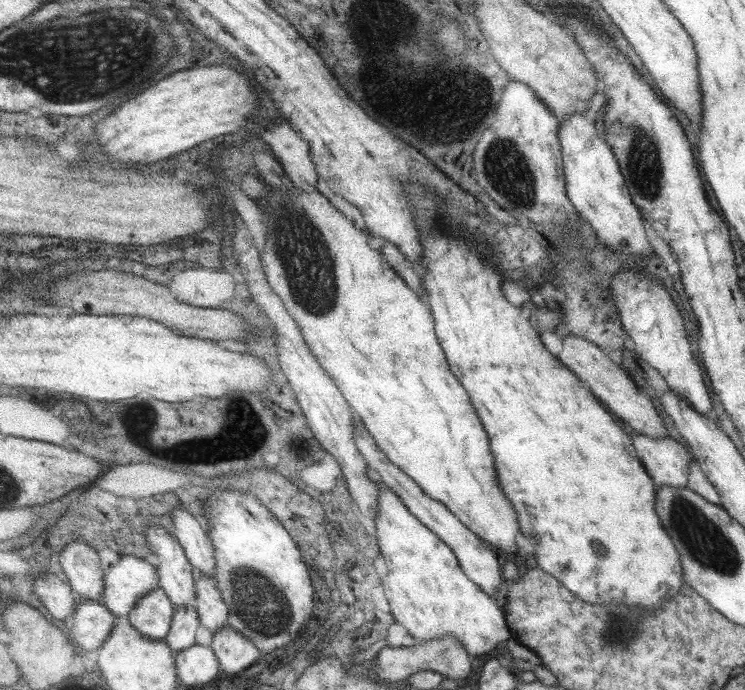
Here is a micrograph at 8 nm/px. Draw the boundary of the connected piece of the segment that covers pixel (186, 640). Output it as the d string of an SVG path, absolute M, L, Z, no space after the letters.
M193 604L178 606L171 634L166 639L178 653L198 644L198 630L202 626L199 608Z

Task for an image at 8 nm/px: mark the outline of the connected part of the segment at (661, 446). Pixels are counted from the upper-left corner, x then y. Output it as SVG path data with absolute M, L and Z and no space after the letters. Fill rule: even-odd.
M632 432L633 445L657 488L687 488L690 454L685 445L670 437L652 438Z

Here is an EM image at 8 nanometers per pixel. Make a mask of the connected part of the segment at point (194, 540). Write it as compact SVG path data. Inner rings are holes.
M174 508L172 514L175 516L174 534L187 549L192 564L201 575L217 578L217 548L213 538L187 508L184 510Z

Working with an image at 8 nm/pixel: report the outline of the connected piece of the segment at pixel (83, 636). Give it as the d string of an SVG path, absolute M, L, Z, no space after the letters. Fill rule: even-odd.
M85 598L79 600L76 614L68 622L69 628L79 646L95 657L111 639L118 617L108 605L100 600Z

